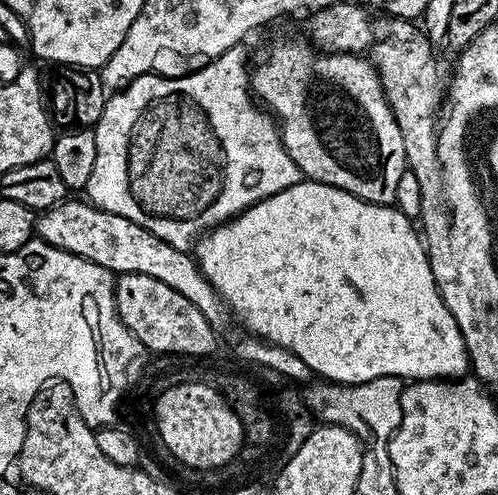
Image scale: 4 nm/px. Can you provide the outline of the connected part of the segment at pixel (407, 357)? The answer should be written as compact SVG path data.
M303 178L298 184L257 202L253 207L240 212L238 216L210 229L198 241L198 248L197 263L200 271L222 296L234 319L236 316L247 327L246 331L250 335L297 354L297 358L305 361L312 373L324 381L337 384L364 384L382 376L401 376L411 382L435 382L440 378L463 378L466 377L463 376L466 372L468 375L467 347L453 314L439 297L439 287L433 278L424 241L416 225L395 206L371 204L340 188Z

